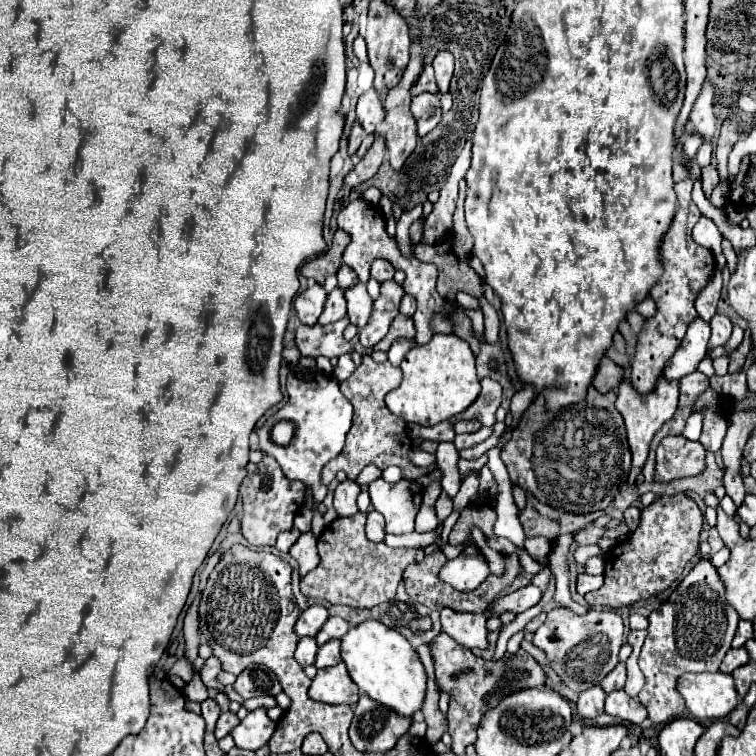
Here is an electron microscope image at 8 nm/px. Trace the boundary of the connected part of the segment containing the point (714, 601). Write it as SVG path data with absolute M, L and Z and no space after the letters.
M706 559L698 561L688 577L656 611L648 615L648 637L640 653L640 671L646 683L638 695L652 723L666 723L686 711L676 681L688 671L718 671L732 637L738 627L738 613L726 603L724 585L718 579L714 565Z

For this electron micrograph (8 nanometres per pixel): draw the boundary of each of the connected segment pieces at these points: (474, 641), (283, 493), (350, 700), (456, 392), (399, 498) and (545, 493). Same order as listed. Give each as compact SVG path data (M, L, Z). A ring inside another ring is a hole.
M442 609L442 631L448 633L456 643L468 649L486 649L488 647L488 629L486 615L460 613L454 609Z
M264 455L258 465L250 463L246 469L248 469L248 475L240 485L240 497L242 497L240 533L250 545L272 547L280 531L292 529L292 519L302 507L306 485L302 481L290 481L282 473L278 461L274 461L274 457L270 455Z
M338 663L334 667L318 669L308 689L308 695L310 699L322 701L322 703L354 705L358 701L358 687L354 681L350 681L346 665ZM338 699L344 699L344 701L338 701Z
M434 335L426 345L412 347L400 363L402 383L386 395L386 407L406 423L436 425L468 409L480 395L474 355L458 335Z
M376 479L370 483L372 507L384 515L386 533L410 533L414 531L414 517L422 505L422 487L414 481L400 479L398 483L386 483Z
M590 387L584 401L548 411L546 399L538 395L500 453L512 483L560 511L574 515L604 511L628 481L632 461L624 419L616 411L614 399L614 391L598 393Z

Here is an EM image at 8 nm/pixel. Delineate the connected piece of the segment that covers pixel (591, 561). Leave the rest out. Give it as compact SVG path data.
M589 558L585 564L585 573L590 575L602 575L604 573L604 558Z

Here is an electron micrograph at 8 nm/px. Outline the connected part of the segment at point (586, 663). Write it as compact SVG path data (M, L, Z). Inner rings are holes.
M554 607L548 611L546 621L538 627L534 633L532 645L542 649L546 653L548 665L554 669L554 673L562 679L562 683L572 689L574 693L582 693L594 685L598 685L618 663L618 651L624 643L624 623L622 617L616 611L588 611L586 615L576 615L574 611L566 607Z

